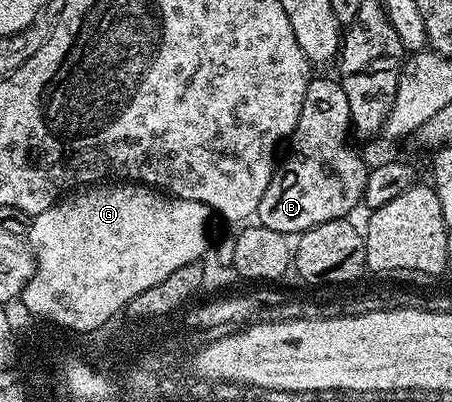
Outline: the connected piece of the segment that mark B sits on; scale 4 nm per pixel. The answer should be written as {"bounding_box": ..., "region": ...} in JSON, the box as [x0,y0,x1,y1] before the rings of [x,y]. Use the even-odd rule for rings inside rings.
{"bounding_box":[254,77,369,236],"region":[[[313,77],[306,88],[306,100],[302,112],[298,116],[298,124],[290,139],[292,147],[288,155],[283,155],[278,169],[273,173],[266,192],[262,192],[262,200],[254,215],[255,221],[266,228],[274,228],[274,232],[285,236],[299,236],[318,224],[326,224],[330,220],[348,218],[351,210],[361,205],[369,167],[352,151],[348,143],[350,135],[350,119],[348,116],[346,92],[342,92],[339,81],[335,77]]]}

